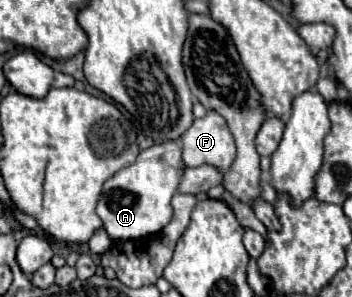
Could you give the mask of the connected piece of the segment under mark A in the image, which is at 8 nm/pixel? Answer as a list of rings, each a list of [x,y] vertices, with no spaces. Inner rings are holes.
[[[160,144],[156,148],[142,150],[136,162],[124,166],[112,178],[108,178],[102,186],[102,196],[96,206],[96,214],[100,216],[108,236],[112,240],[138,240],[160,232],[170,222],[170,200],[176,194],[184,168],[180,146]]]

